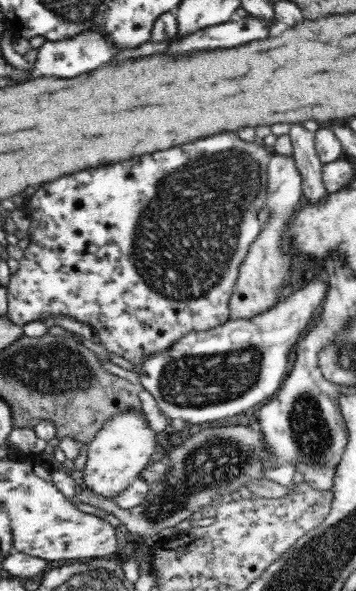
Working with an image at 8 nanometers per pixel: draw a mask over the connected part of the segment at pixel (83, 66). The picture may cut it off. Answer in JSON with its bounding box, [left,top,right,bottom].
[31,31,123,78]

